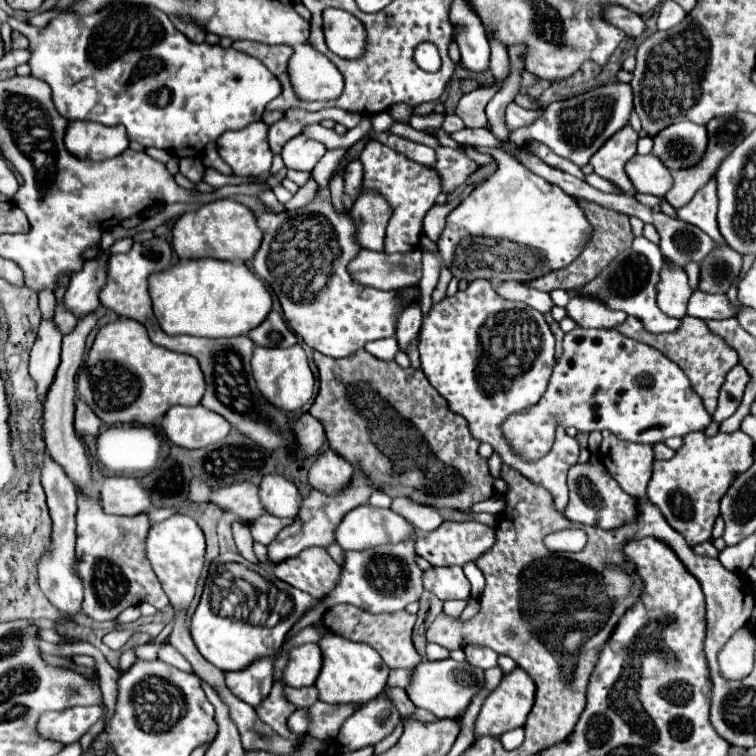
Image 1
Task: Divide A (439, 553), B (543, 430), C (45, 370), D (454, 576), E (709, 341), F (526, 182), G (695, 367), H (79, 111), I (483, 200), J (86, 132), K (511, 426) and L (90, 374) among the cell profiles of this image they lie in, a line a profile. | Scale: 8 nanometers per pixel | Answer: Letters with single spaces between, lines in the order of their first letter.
A
B K
C
D
E G
F I
H
J
L

